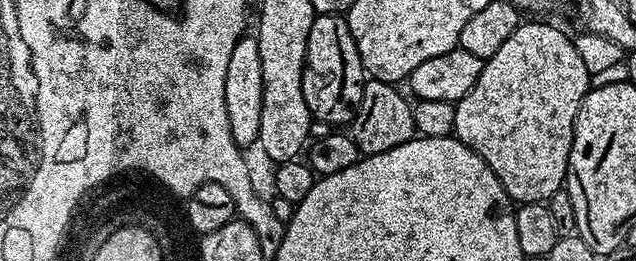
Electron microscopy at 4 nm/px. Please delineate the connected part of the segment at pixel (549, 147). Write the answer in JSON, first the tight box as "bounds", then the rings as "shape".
{"bounds":[455,20,590,204],"shape":[[[528,20],[521,24],[510,40],[486,59],[478,80],[464,98],[455,103],[455,137],[486,160],[516,204],[547,203],[554,192],[565,185],[578,108],[590,89],[590,75],[586,64],[582,64],[582,56],[578,56],[575,41],[567,38],[558,27],[544,22],[547,21]]]}

